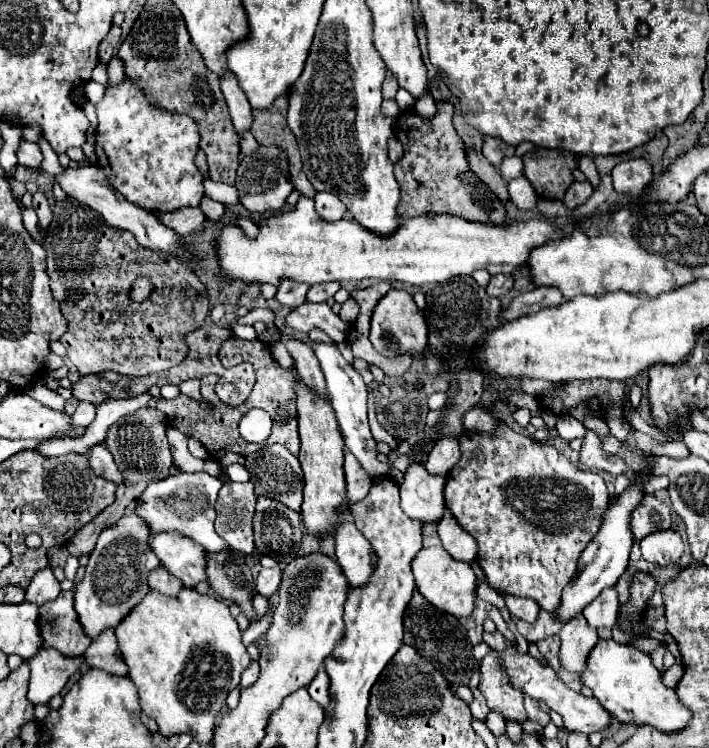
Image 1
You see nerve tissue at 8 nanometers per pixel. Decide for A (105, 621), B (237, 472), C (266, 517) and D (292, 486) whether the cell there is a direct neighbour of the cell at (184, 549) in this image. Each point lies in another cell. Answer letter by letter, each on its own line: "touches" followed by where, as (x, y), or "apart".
A: touches (152, 551)
B: apart
C: apart
D: apart

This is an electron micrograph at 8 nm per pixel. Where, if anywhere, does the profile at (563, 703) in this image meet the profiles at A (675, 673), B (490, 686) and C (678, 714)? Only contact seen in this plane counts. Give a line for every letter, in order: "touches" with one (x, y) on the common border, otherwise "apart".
A: apart
B: touches (508, 675)
C: touches (603, 706)

